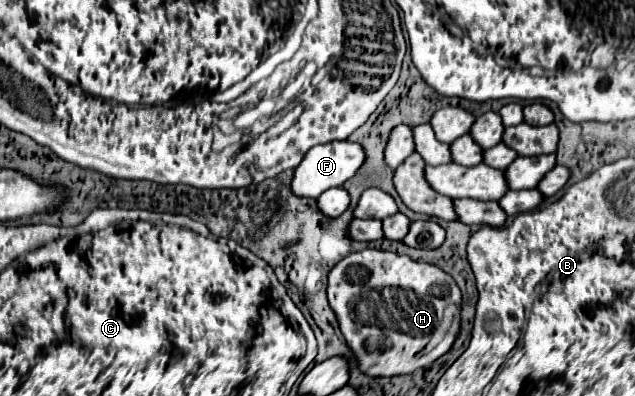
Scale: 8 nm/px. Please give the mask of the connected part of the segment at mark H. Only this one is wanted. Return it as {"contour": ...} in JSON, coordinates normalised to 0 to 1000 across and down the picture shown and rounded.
{"contour":[[[589,626],[548,641],[526,677],[520,677],[513,742],[567,939],[580,949],[627,949],[668,929],[709,884],[724,833],[728,747],[718,712],[690,672],[652,662],[643,646]]]}

